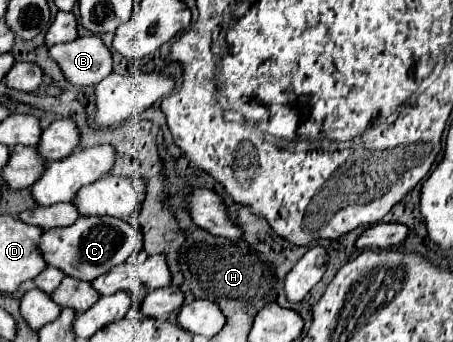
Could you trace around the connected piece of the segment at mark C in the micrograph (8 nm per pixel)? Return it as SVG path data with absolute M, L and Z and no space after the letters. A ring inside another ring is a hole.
M81 216L75 224L65 228L47 230L41 236L41 252L51 266L61 268L67 276L81 280L95 280L97 276L109 272L113 266L125 262L133 252L143 248L143 232L139 226L125 222L115 216Z

